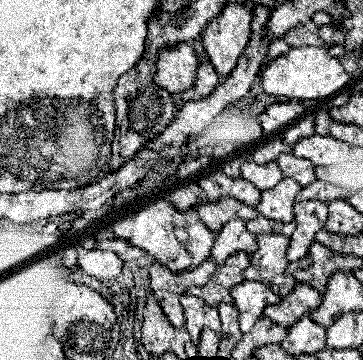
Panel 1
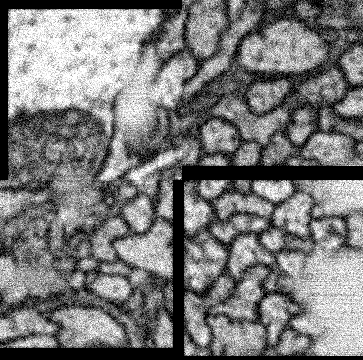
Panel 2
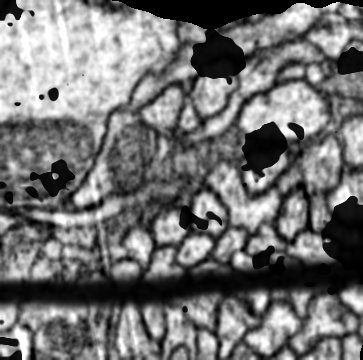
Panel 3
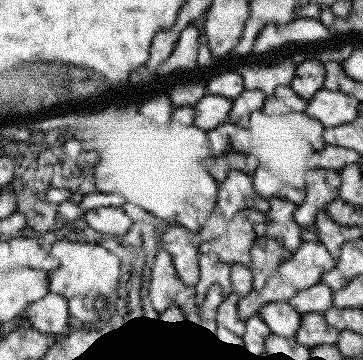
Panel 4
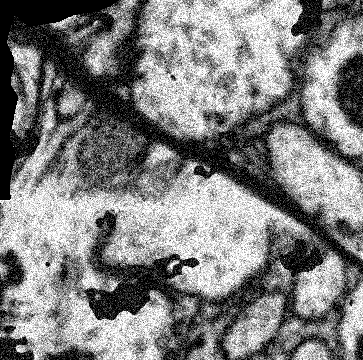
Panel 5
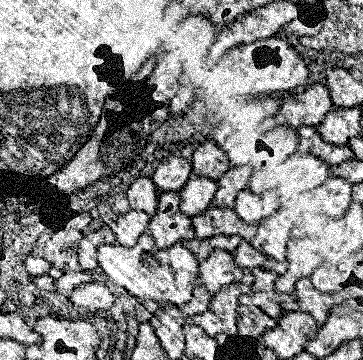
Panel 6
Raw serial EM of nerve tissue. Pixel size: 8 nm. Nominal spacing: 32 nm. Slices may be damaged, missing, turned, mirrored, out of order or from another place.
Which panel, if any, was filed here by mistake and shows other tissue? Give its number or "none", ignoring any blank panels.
5

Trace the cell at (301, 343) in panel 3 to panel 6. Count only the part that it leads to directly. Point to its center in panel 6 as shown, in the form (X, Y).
(343, 325)

